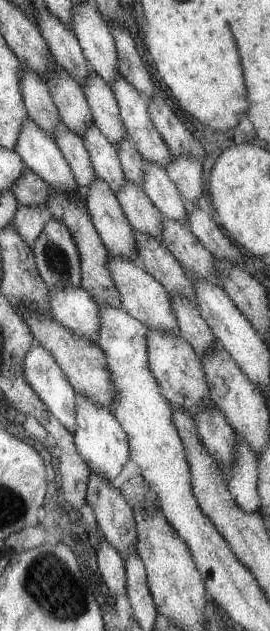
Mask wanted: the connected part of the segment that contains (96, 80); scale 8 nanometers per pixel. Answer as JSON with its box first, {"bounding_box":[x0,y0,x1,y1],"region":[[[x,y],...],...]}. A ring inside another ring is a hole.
{"bounding_box":[82,70,126,148],"region":[[[91,70],[82,89],[99,132],[117,148],[126,133],[112,86]]]}

